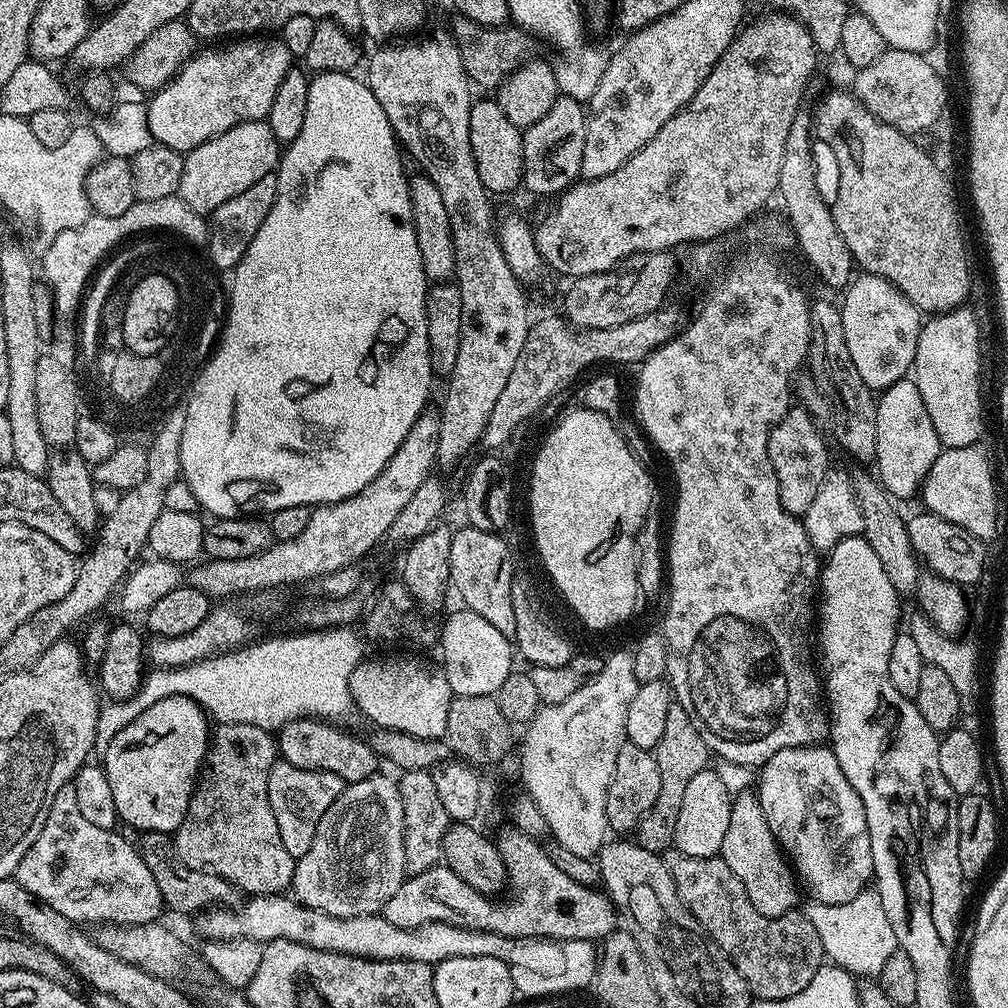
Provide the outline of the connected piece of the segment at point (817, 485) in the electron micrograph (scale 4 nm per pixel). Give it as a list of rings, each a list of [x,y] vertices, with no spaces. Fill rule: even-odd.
[[[799,406],[789,408],[786,415],[771,428],[768,432],[768,453],[770,466],[774,466],[774,474],[778,478],[782,506],[791,516],[803,517],[804,512],[810,510],[830,471],[828,444],[806,409]]]

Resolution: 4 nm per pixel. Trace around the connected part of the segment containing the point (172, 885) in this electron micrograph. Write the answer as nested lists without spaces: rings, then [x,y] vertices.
[[[145,832],[139,837],[140,856],[150,866],[150,874],[154,874],[154,882],[158,882],[158,890],[164,899],[165,909],[173,908],[176,912],[192,912],[199,914],[217,906],[236,906],[241,903],[242,896],[236,887],[214,874],[206,874],[186,866],[182,858],[178,858],[173,837],[166,832]]]

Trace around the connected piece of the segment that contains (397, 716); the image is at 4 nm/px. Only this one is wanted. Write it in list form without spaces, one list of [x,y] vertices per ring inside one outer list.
[[[388,656],[385,660],[365,658],[350,674],[350,694],[355,711],[373,720],[376,728],[389,728],[392,732],[405,732],[423,740],[444,740],[446,717],[450,714],[452,691],[443,667],[427,664],[424,660],[407,660],[404,656]]]

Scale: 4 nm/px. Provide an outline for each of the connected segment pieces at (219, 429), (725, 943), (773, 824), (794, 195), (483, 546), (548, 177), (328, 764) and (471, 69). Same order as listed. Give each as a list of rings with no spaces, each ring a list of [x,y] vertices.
[[[318,72],[309,79],[306,122],[302,122],[302,130],[298,132],[298,138],[292,140],[292,143],[283,149],[279,165],[274,173],[278,182],[278,198],[274,198],[274,206],[270,206],[270,214],[266,214],[266,222],[262,222],[258,234],[254,234],[254,242],[250,242],[246,254],[235,266],[234,275],[236,277],[232,280],[232,293],[228,292],[226,296],[228,317],[226,315],[223,317],[222,331],[215,342],[214,351],[210,358],[204,360],[196,374],[196,380],[191,383],[191,389],[186,396],[187,408],[182,431],[180,476],[188,483],[190,490],[194,490],[194,498],[198,498],[201,509],[205,513],[208,511],[209,517],[212,518],[229,520],[235,516],[251,517],[253,514],[271,514],[283,510],[285,506],[333,504],[358,494],[358,490],[370,486],[370,482],[374,482],[374,478],[378,478],[378,474],[382,474],[386,462],[390,462],[390,458],[394,458],[398,446],[402,446],[406,434],[410,434],[410,426],[414,426],[414,422],[418,422],[418,418],[423,416],[429,407],[428,395],[432,392],[432,380],[434,381],[430,342],[428,341],[428,323],[426,322],[426,298],[430,281],[422,266],[422,250],[418,250],[418,234],[414,230],[416,219],[412,213],[412,195],[408,189],[410,176],[409,173],[404,173],[405,157],[402,155],[402,148],[396,139],[394,130],[386,118],[386,110],[382,110],[382,106],[378,106],[378,98],[374,98],[367,83],[363,79],[355,80],[354,77],[355,75],[347,72]]]
[[[674,846],[663,853],[664,865],[674,878],[674,886],[682,898],[684,905],[694,914],[694,918],[704,929],[710,939],[730,958],[730,962],[742,974],[746,986],[753,997],[758,1000],[781,1000],[798,994],[798,990],[806,990],[810,986],[810,978],[818,974],[818,970],[826,963],[822,938],[818,938],[818,930],[810,924],[799,911],[793,910],[787,916],[763,916],[754,910],[754,902],[746,894],[746,886],[738,882],[738,874],[726,866],[719,856],[710,858],[694,858],[690,854],[682,854]]]
[[[831,747],[791,748],[774,754],[759,769],[758,795],[766,826],[770,826],[803,887],[812,891],[813,901],[850,902],[869,887],[873,875],[866,810],[854,786],[846,782]]]
[[[801,110],[790,126],[790,135],[786,137],[786,154],[782,154],[782,175],[778,178],[778,200],[784,203],[784,212],[790,231],[794,237],[795,247],[800,247],[802,255],[808,259],[816,276],[828,288],[847,289],[854,276],[854,261],[848,252],[846,242],[832,220],[829,201],[820,197],[816,189],[816,168],[812,165],[812,144],[814,132],[810,127],[810,116]]]
[[[471,526],[456,528],[450,542],[450,584],[464,599],[463,607],[474,614],[482,614],[490,626],[512,638],[514,626],[514,602],[512,601],[512,556],[503,536],[495,532],[478,530]]]
[[[557,95],[554,106],[546,110],[543,118],[538,118],[534,126],[523,129],[524,141],[522,142],[522,158],[524,159],[523,187],[529,188],[536,196],[559,197],[568,191],[573,184],[581,179],[580,167],[582,154],[586,150],[586,130],[588,129],[588,113],[585,105],[579,100],[569,96]]]
[[[301,718],[283,724],[278,730],[278,756],[279,759],[290,762],[302,770],[322,770],[330,774],[338,774],[345,785],[362,782],[366,778],[377,775],[378,766],[382,761],[372,749],[367,739],[359,740],[348,732],[336,728],[335,723],[325,722],[320,718]]]
[[[459,14],[453,17],[450,35],[458,46],[460,56],[464,59],[464,69],[473,85],[481,84],[484,88],[499,89],[510,73],[518,70],[537,55],[536,37],[519,26],[487,28],[485,24],[479,24]]]

